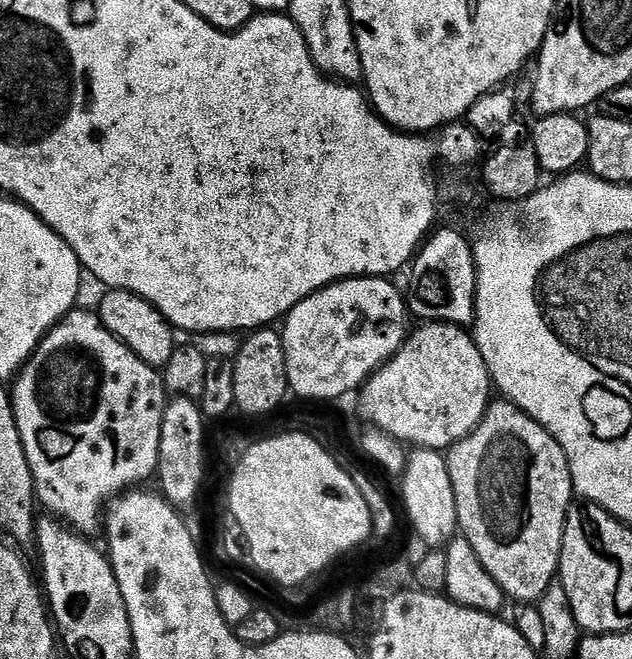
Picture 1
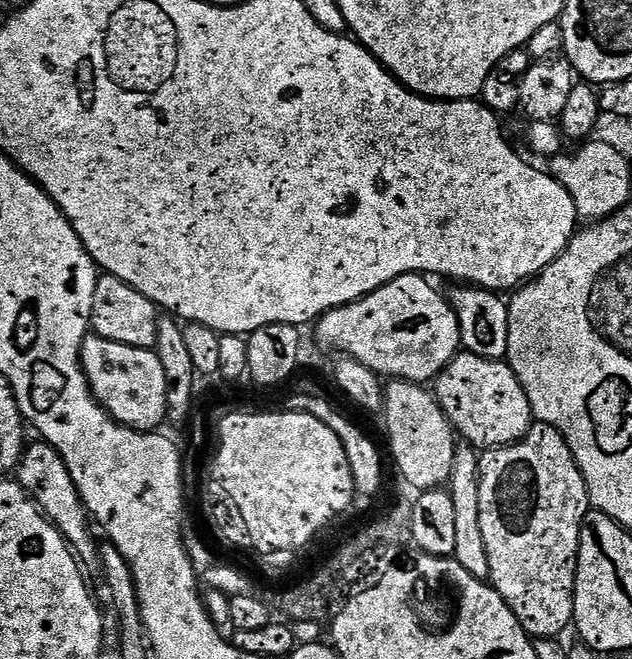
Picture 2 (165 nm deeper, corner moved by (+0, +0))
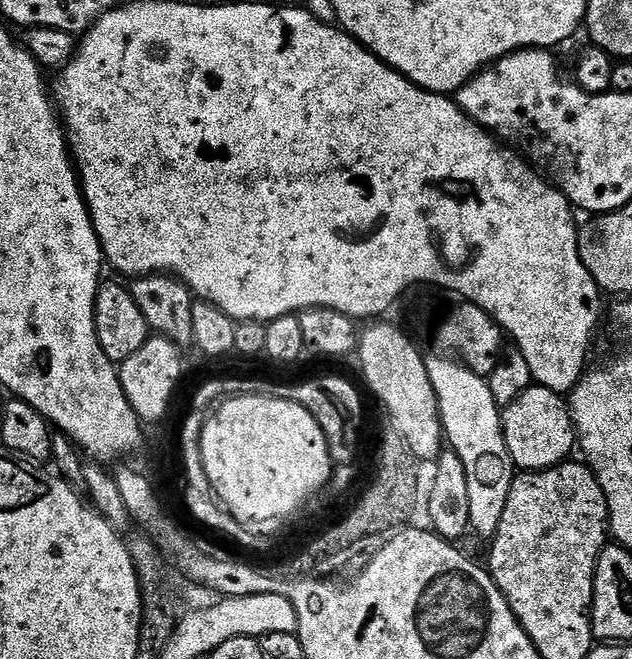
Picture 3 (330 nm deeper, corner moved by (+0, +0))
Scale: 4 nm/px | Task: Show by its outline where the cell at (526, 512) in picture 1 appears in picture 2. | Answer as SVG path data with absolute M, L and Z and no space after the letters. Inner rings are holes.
M533 423L524 439L514 444L505 444L502 448L487 449L480 456L480 485L478 486L478 510L479 521L482 522L482 542L486 542L486 554L488 555L488 580L496 593L510 606L510 610L520 619L525 632L532 638L556 638L559 632L569 631L573 623L574 614L574 590L576 589L576 563L578 562L578 550L580 549L580 528L584 524L590 511L588 487L584 481L582 470L570 450L570 446L564 441L564 436L549 424Z

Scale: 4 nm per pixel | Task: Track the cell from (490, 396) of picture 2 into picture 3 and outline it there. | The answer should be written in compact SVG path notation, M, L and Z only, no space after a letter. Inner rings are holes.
M531 386L516 400L503 405L504 441L510 450L513 465L520 470L550 468L565 461L578 444L576 428L572 424L572 410L561 393Z

